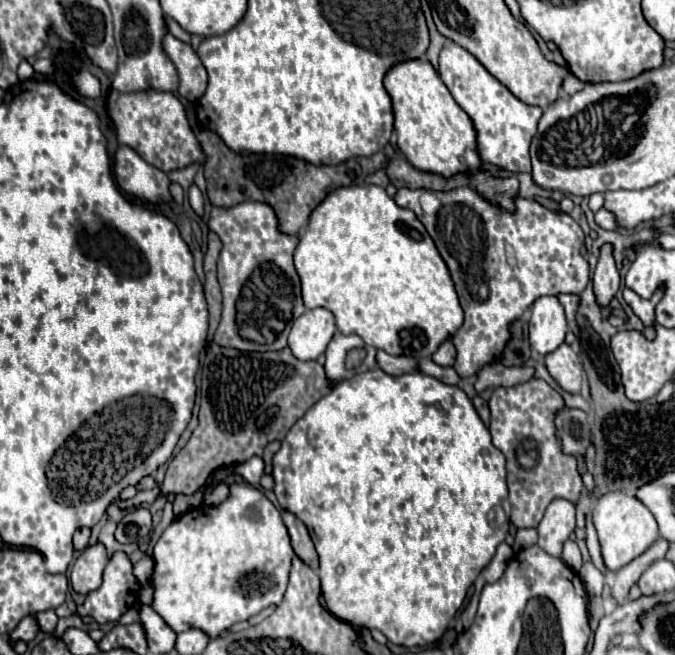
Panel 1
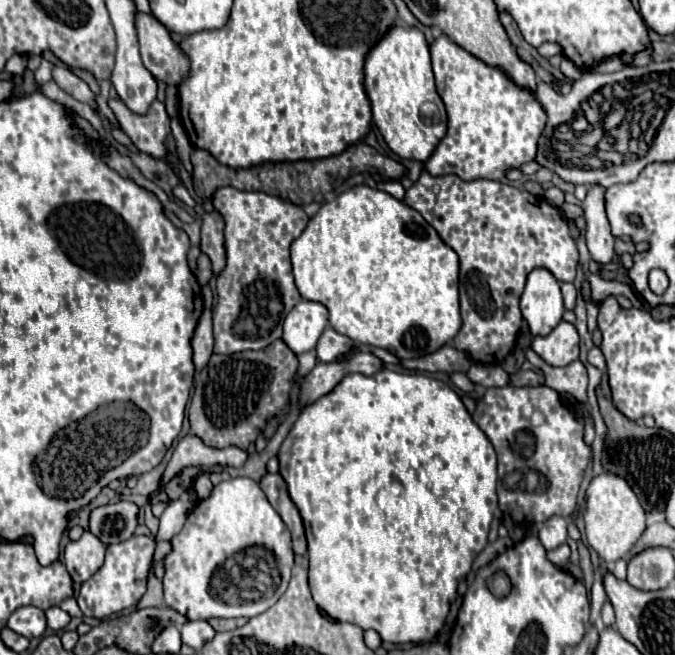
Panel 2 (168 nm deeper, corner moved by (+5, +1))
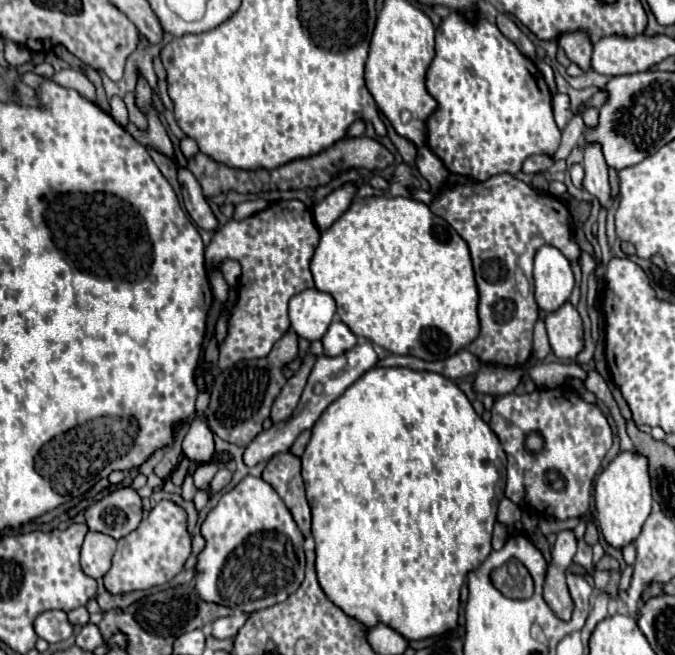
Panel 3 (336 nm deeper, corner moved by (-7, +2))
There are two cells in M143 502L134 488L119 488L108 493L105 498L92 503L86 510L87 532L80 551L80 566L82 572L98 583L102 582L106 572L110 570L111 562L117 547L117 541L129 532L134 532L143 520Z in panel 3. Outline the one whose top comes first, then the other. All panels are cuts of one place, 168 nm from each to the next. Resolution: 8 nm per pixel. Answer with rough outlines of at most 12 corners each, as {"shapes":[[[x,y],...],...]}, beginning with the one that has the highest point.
{"shapes":[[[119,488],[86,510],[89,531],[116,541],[143,520],[134,488]],[[87,532],[82,572],[98,583],[110,570],[117,541]]]}

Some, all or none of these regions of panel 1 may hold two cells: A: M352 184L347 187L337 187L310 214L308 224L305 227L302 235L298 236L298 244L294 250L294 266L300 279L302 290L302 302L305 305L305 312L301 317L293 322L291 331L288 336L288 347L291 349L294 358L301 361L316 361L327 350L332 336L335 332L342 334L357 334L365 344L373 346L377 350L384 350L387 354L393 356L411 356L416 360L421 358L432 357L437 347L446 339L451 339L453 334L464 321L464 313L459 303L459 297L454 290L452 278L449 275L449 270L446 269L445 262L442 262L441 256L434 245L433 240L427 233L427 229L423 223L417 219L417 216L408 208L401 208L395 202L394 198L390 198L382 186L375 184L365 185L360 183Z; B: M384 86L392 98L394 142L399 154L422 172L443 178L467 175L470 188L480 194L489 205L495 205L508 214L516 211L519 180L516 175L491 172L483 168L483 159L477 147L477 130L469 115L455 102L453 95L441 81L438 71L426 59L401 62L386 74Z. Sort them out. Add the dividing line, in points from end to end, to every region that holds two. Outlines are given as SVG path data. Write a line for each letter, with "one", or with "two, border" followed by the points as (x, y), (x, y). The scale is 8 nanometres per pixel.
A: two, border (305, 309), (325, 307), (332, 314), (338, 330)
B: one

